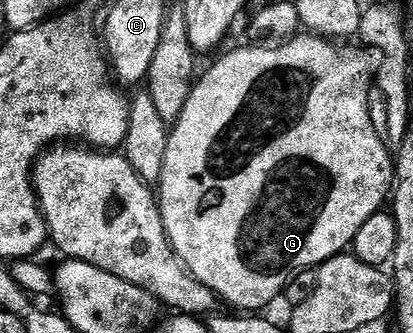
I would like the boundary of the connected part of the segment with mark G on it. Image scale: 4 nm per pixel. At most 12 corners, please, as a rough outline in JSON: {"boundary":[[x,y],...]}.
{"boundary":[[298,35],[200,74],[159,182],[237,311],[393,188],[371,58]]}

